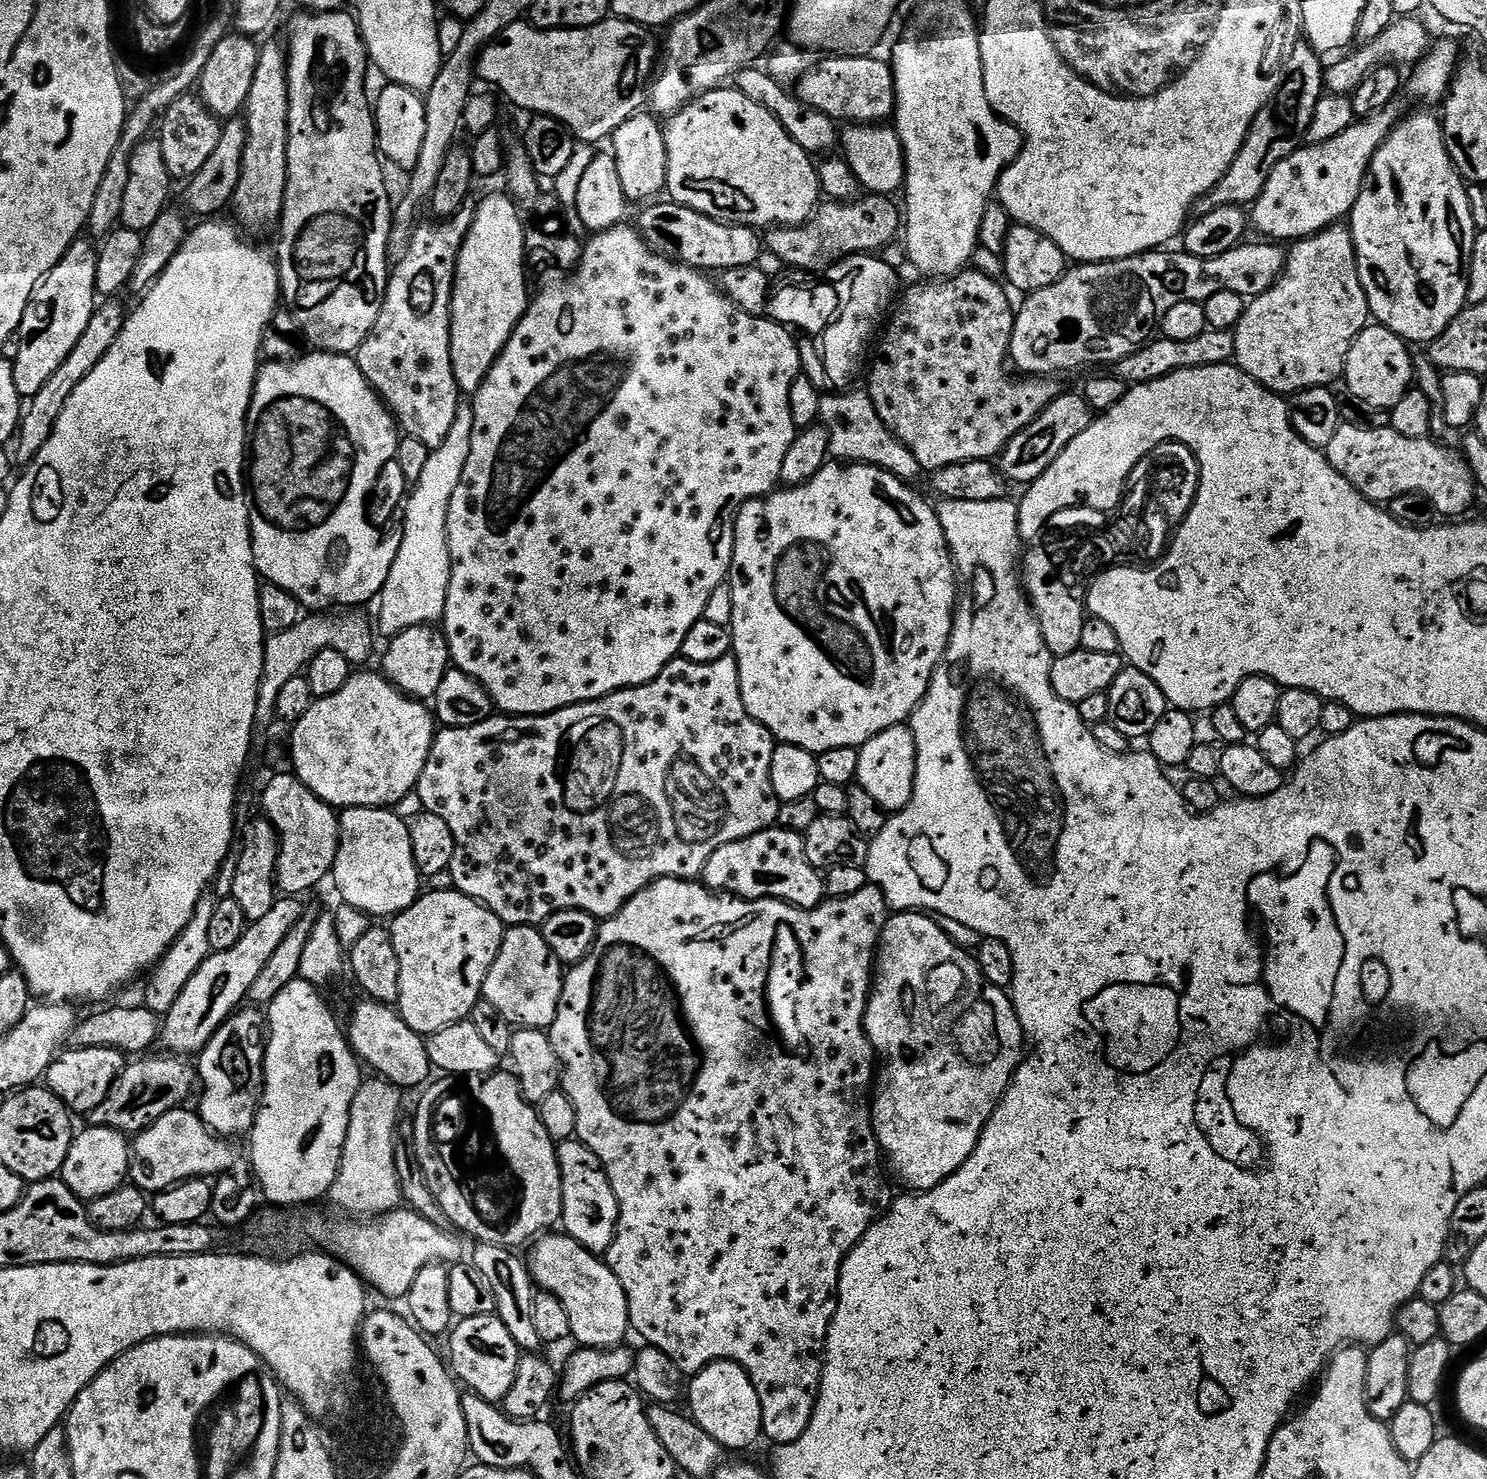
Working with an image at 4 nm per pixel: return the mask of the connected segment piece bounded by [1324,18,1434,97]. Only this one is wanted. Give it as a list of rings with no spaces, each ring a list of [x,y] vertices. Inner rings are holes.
[[[1397,18],[1392,21],[1390,27],[1382,30],[1382,34],[1378,34],[1378,38],[1374,38],[1374,42],[1360,44],[1355,50],[1341,55],[1339,59],[1332,62],[1337,64],[1329,63],[1324,70],[1325,89],[1333,96],[1351,97],[1375,68],[1395,66],[1400,70],[1415,69],[1416,65],[1427,56],[1433,43],[1434,37],[1428,33],[1427,26],[1420,21],[1420,18]]]

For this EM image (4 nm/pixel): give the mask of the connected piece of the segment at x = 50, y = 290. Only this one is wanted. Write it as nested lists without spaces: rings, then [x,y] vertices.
[[[78,238],[75,243],[68,248],[66,254],[56,264],[54,270],[40,281],[40,287],[32,296],[32,301],[26,306],[26,314],[20,323],[18,333],[21,345],[19,347],[18,358],[12,362],[14,366],[14,386],[18,386],[18,394],[21,398],[30,398],[46,386],[46,382],[70,358],[70,350],[78,346],[78,338],[86,334],[90,326],[90,318],[98,307],[98,293],[96,291],[97,280],[97,247],[93,246],[85,238]]]

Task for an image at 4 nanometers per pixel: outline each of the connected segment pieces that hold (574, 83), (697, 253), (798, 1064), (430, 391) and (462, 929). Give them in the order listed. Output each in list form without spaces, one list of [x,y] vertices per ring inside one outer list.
[[[605,18],[589,28],[538,28],[528,22],[517,22],[506,26],[498,40],[486,45],[476,62],[476,70],[479,79],[493,84],[495,91],[510,103],[532,112],[528,114],[554,118],[577,141],[596,146],[645,107],[646,89],[658,64],[657,41],[655,44],[647,34],[641,25],[619,18]]]
[[[652,202],[634,227],[648,243],[648,247],[675,264],[685,264],[687,268],[698,268],[705,274],[719,274],[726,270],[738,270],[738,266],[759,265],[762,251],[762,236],[755,228],[741,224],[723,224],[721,220],[698,214],[681,204]]]
[[[678,878],[656,880],[638,894],[634,894],[634,898],[627,900],[622,910],[618,910],[618,914],[603,921],[597,927],[596,941],[592,943],[586,958],[582,958],[565,971],[558,1014],[550,1029],[552,1045],[562,1065],[562,1090],[574,1106],[576,1136],[580,1143],[585,1144],[598,1158],[598,1162],[602,1162],[606,1178],[614,1190],[614,1198],[618,1198],[620,1217],[616,1237],[606,1253],[606,1263],[614,1278],[622,1282],[622,1290],[628,1299],[628,1322],[631,1331],[637,1332],[644,1339],[645,1345],[662,1350],[662,1354],[666,1354],[670,1362],[678,1366],[681,1374],[698,1373],[715,1360],[733,1360],[735,1364],[741,1364],[750,1382],[754,1382],[754,1390],[758,1390],[758,1402],[762,1406],[763,1435],[769,1436],[776,1446],[802,1438],[802,1434],[810,1426],[816,1400],[820,1397],[820,1373],[824,1370],[824,1339],[828,1337],[828,1327],[834,1318],[836,1293],[840,1286],[840,1267],[852,1247],[864,1237],[866,1230],[870,1230],[873,1222],[879,1220],[892,1207],[894,1199],[894,1193],[888,1189],[889,1177],[882,1163],[880,1144],[876,1140],[870,1111],[870,1097],[874,1092],[874,1065],[878,1057],[873,1052],[872,1044],[868,1041],[864,1029],[864,1012],[868,1009],[868,993],[874,979],[874,957],[889,915],[890,909],[882,890],[871,882],[862,890],[858,890],[858,894],[850,894],[850,898],[825,899],[818,907],[807,909],[795,908],[794,905],[786,904],[782,900],[746,900],[735,894],[721,894],[696,880]]]
[[[464,204],[462,210],[450,220],[445,220],[429,236],[417,234],[412,237],[406,254],[391,269],[388,277],[388,292],[384,295],[382,314],[378,318],[372,335],[362,342],[360,351],[355,353],[356,365],[368,379],[368,385],[392,413],[399,431],[404,436],[418,438],[429,449],[442,446],[450,426],[454,426],[454,414],[462,403],[462,393],[454,378],[454,366],[450,358],[452,337],[452,290],[456,278],[456,255],[474,222],[475,207]]]
[[[425,891],[414,902],[414,906],[399,912],[390,924],[394,954],[398,954],[398,1011],[406,1026],[425,1038],[471,1017],[474,1006],[484,995],[488,971],[490,966],[494,966],[494,958],[498,958],[506,931],[505,924],[489,908],[466,894],[447,891]]]

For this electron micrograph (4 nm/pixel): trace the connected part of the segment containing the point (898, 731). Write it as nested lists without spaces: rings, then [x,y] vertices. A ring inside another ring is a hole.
[[[896,724],[861,744],[859,749],[855,783],[862,790],[866,790],[866,794],[870,794],[870,798],[874,798],[874,802],[878,802],[878,806],[883,808],[885,813],[901,812],[914,794],[916,743],[911,727]]]

